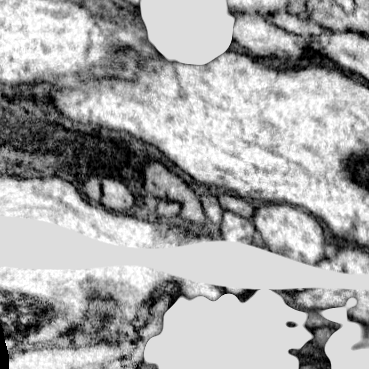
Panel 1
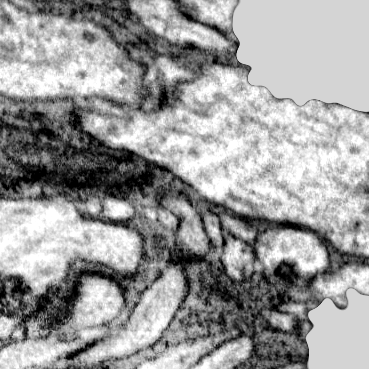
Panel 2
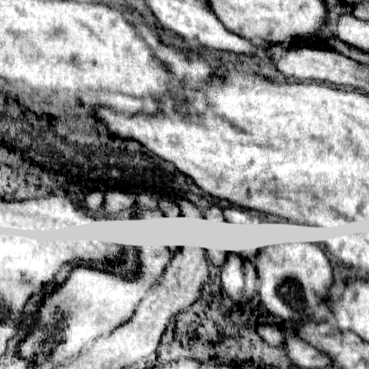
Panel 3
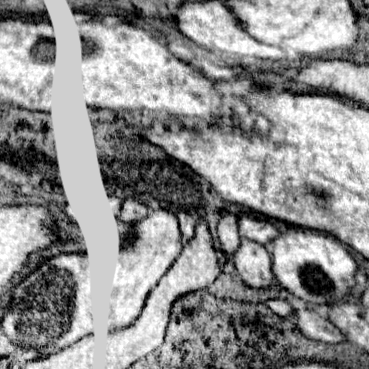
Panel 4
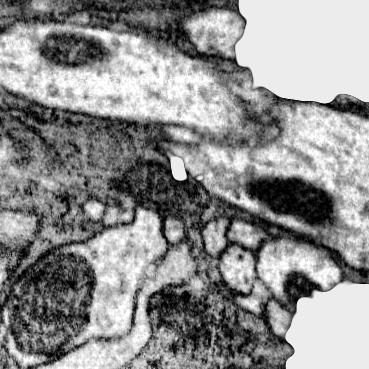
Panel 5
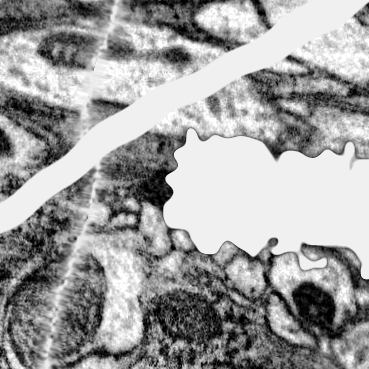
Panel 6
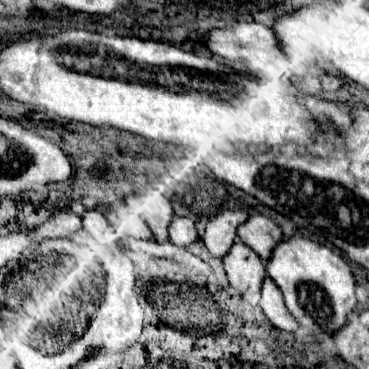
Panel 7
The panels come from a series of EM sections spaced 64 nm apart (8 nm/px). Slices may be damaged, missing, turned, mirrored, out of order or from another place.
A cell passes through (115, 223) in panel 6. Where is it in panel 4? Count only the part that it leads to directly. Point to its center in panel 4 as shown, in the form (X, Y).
(132, 211)

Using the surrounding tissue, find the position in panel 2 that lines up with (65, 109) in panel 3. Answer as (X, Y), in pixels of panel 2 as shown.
(65, 120)

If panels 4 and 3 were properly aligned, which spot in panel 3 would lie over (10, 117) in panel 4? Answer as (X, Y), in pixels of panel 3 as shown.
(28, 103)

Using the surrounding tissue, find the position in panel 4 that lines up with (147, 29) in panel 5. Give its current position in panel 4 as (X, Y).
(162, 26)

